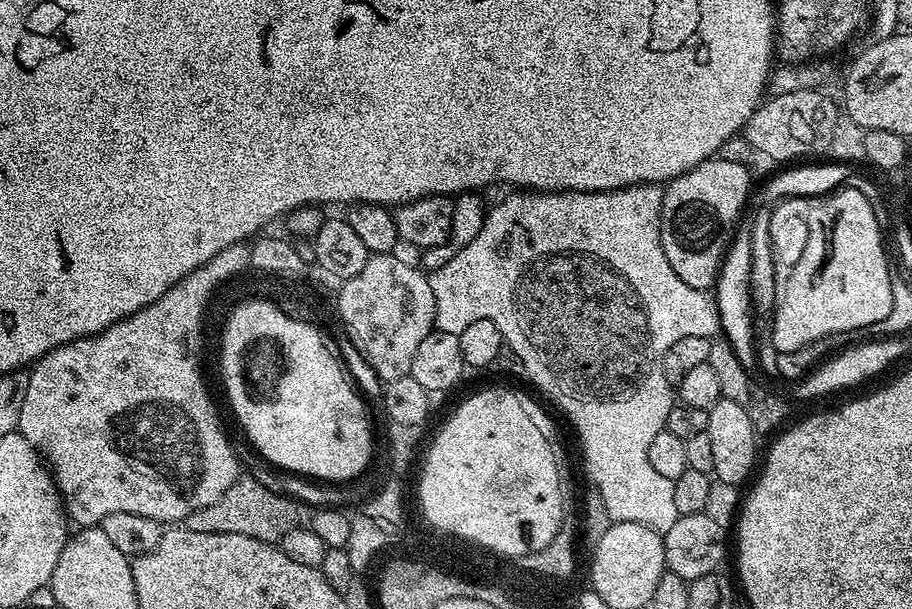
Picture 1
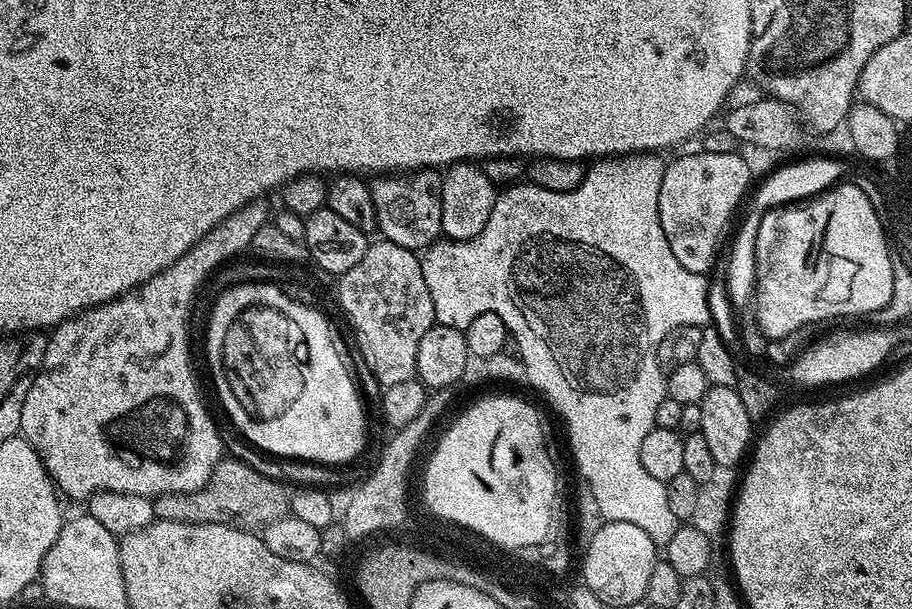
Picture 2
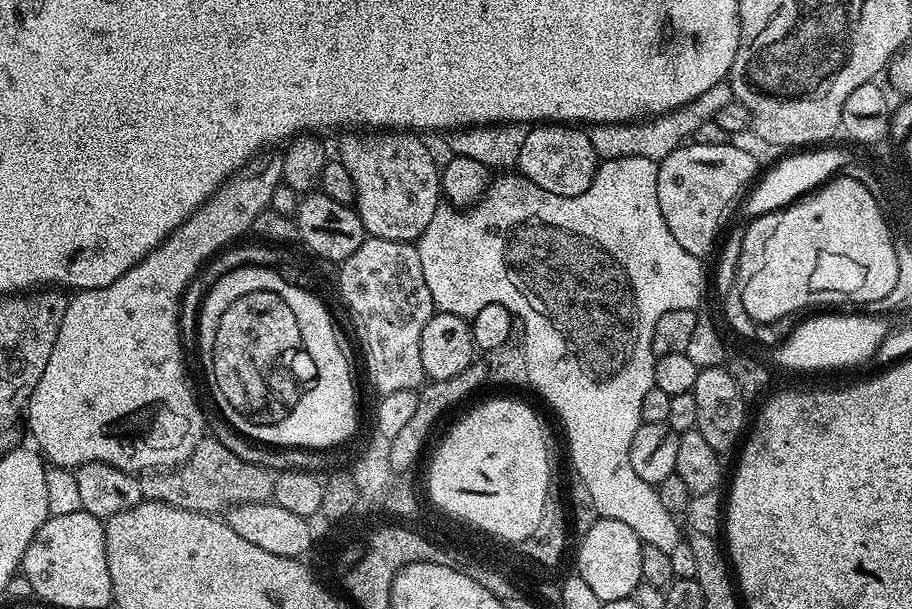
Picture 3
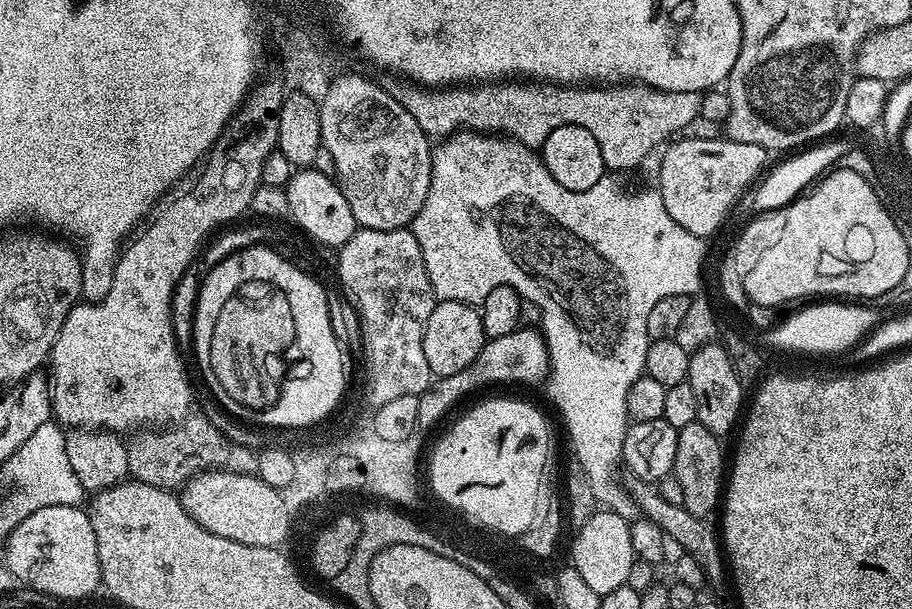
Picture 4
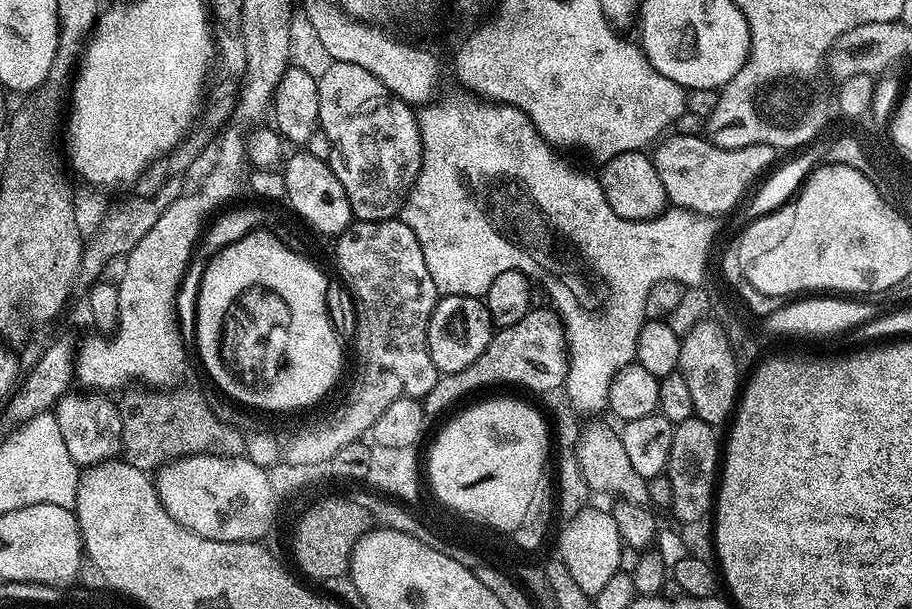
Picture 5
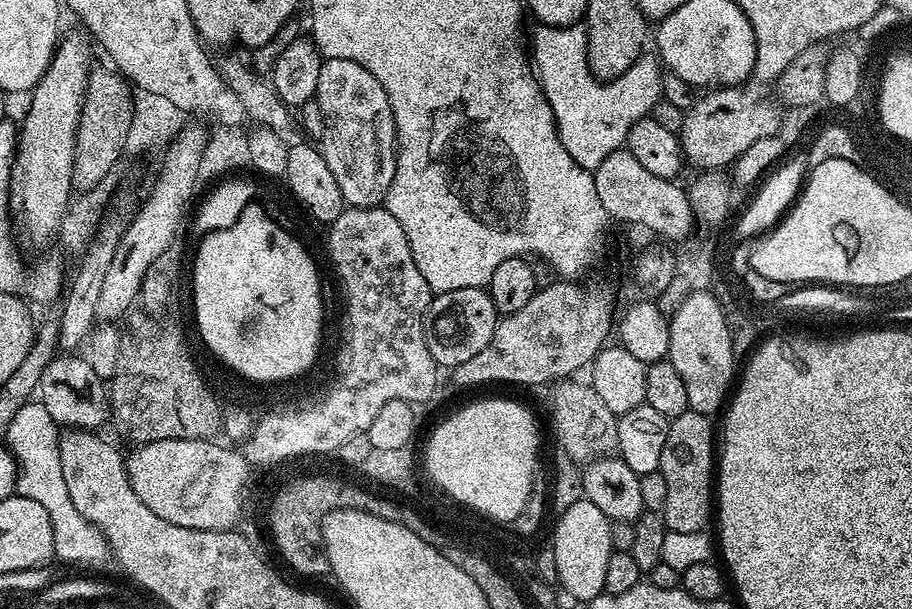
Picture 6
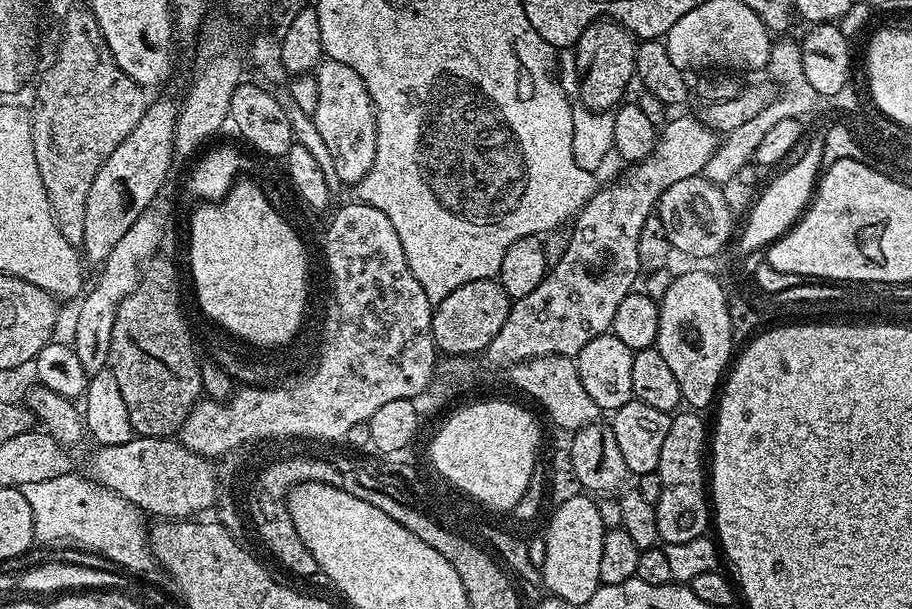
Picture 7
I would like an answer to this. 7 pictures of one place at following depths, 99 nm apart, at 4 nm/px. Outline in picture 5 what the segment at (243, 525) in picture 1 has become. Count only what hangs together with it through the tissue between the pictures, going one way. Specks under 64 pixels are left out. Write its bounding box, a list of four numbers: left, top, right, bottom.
[119,390,245,470]

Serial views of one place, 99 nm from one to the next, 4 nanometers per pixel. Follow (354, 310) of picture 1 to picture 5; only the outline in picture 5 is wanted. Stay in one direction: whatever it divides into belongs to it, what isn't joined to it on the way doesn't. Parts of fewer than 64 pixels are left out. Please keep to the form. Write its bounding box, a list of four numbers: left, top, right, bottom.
[292,218,438,460]

